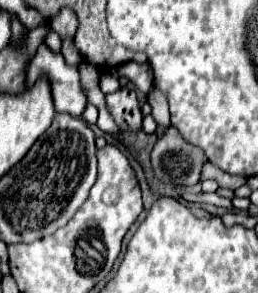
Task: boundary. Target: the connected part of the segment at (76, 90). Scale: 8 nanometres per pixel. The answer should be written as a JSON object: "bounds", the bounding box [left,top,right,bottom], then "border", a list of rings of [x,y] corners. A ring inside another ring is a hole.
{"bounds":[26,43,86,117],"border":[[[42,43],[26,67],[26,89],[36,83],[36,77],[46,75],[52,89],[54,107],[58,113],[70,113],[80,117],[86,107],[86,95],[80,85],[80,75],[76,67],[64,61],[62,53],[54,53]]]}

